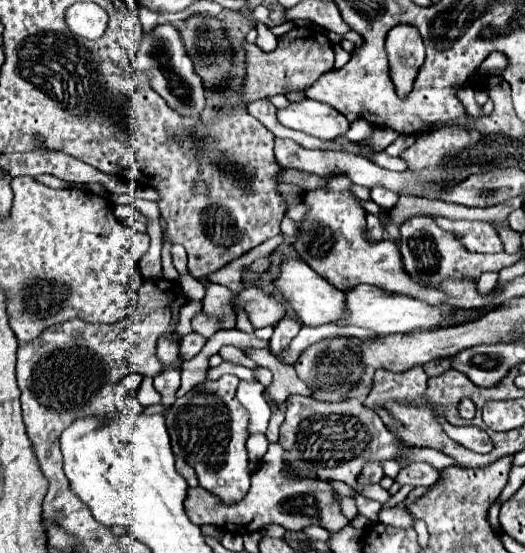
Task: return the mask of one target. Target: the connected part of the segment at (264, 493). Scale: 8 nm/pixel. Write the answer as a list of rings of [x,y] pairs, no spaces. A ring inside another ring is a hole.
[[[271,443],[269,453],[263,457],[263,461],[259,461],[257,469],[253,471],[251,489],[243,501],[225,505],[219,499],[217,503],[217,495],[207,493],[201,487],[193,487],[187,491],[185,513],[195,525],[211,523],[235,535],[261,531],[265,525],[271,525],[271,523],[277,523],[285,529],[295,529],[295,531],[303,529],[305,525],[319,525],[331,531],[333,535],[333,533],[339,533],[349,523],[349,519],[343,517],[339,503],[337,503],[337,495],[333,493],[327,481],[289,475],[279,443]]]

